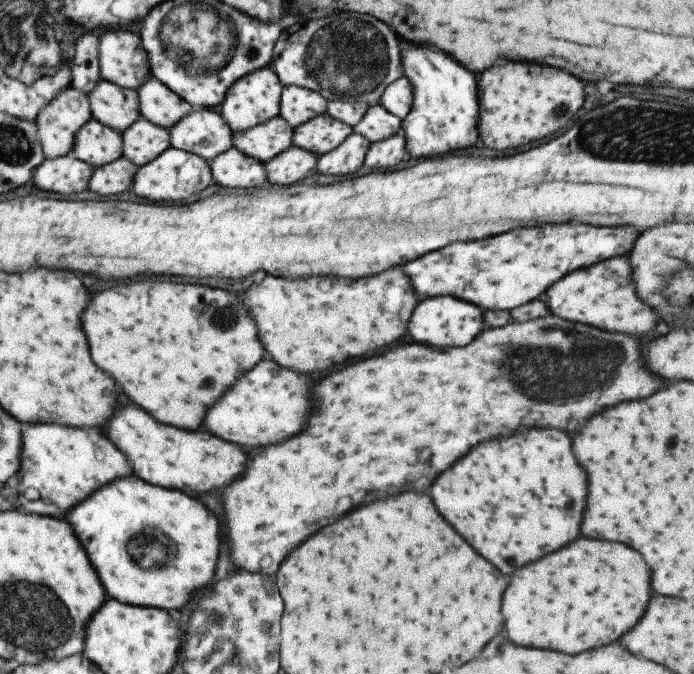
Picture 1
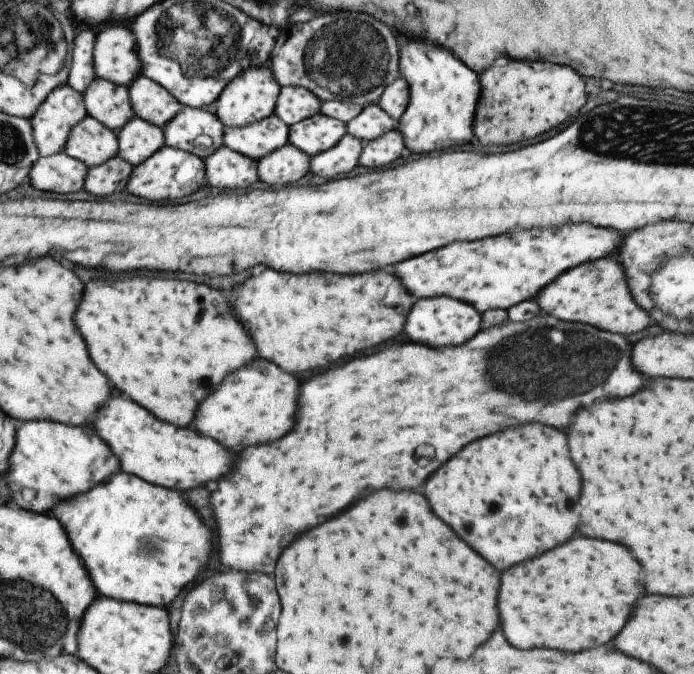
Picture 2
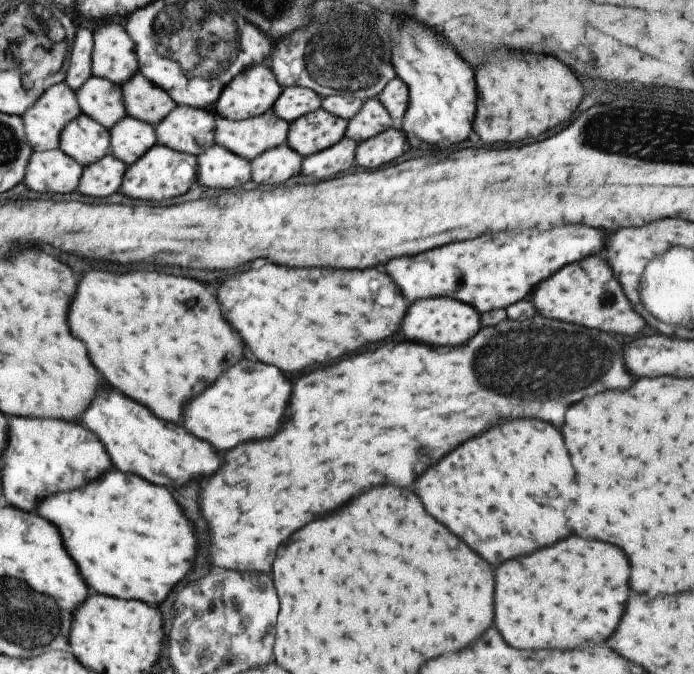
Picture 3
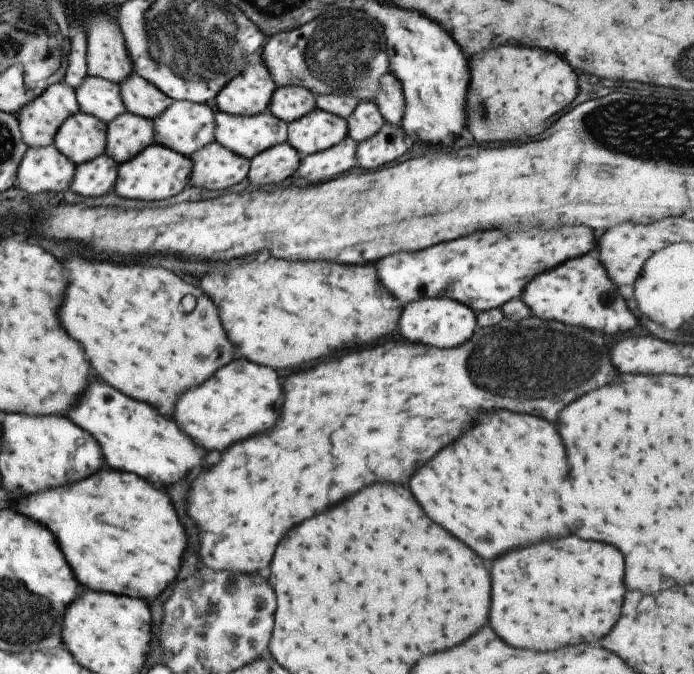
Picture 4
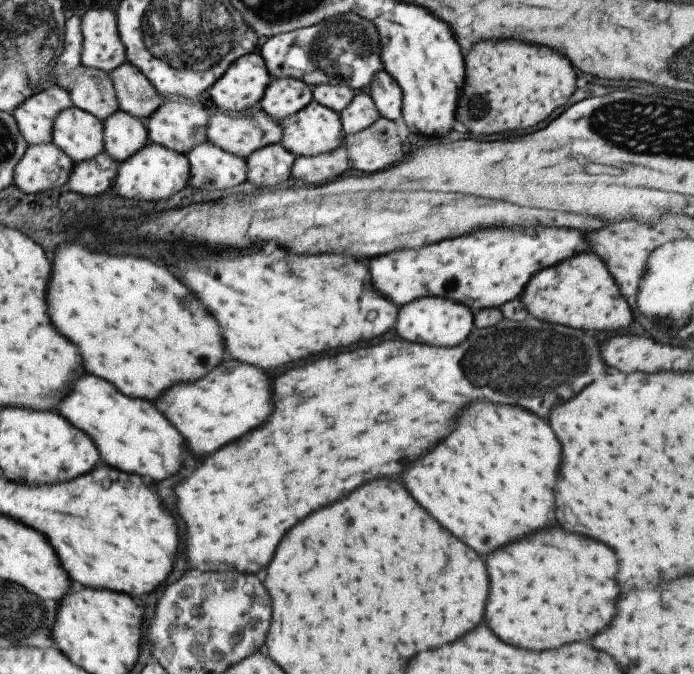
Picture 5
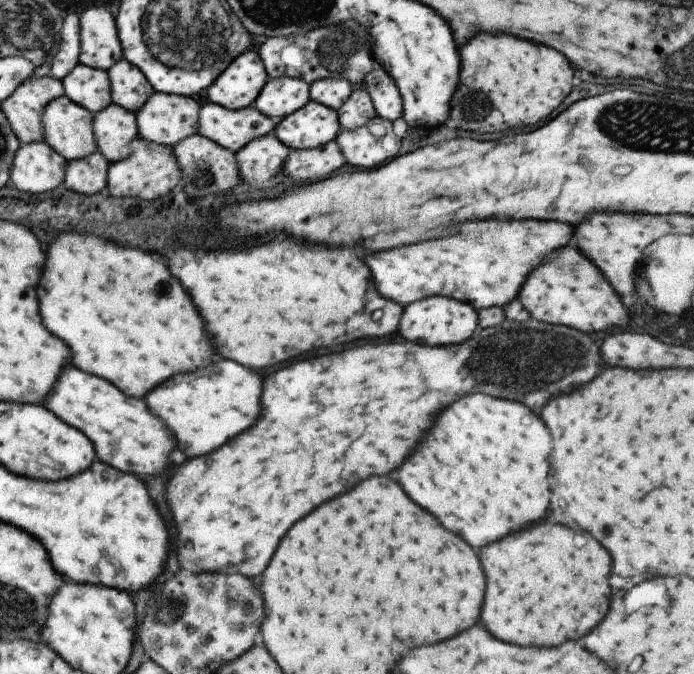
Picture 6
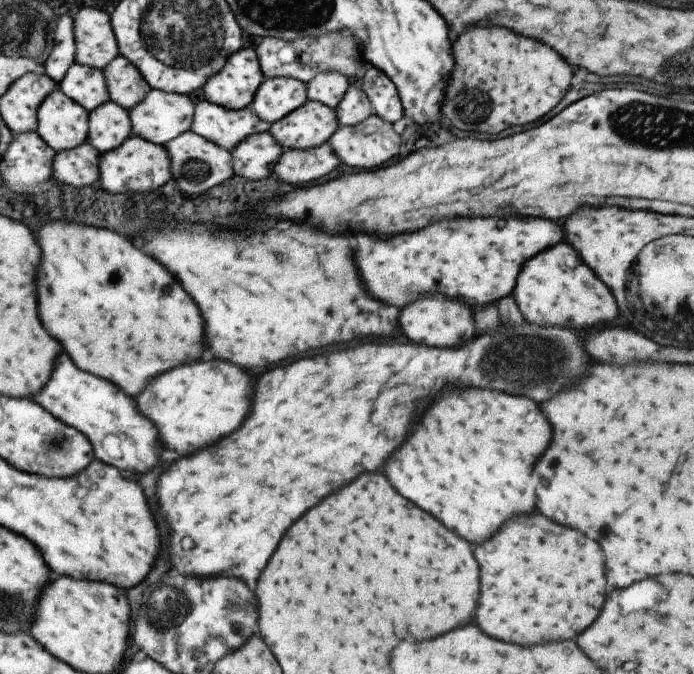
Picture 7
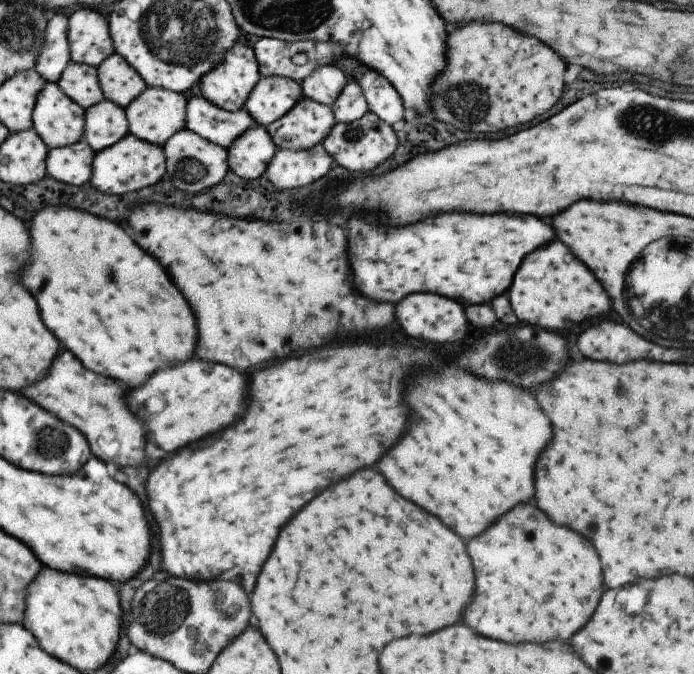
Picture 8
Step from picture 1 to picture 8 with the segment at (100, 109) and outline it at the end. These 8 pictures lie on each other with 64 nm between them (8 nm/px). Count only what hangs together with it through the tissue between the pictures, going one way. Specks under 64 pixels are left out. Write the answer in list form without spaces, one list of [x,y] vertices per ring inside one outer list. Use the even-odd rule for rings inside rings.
[[[69,61],[56,83],[63,94],[82,109],[89,108],[105,99],[97,80],[96,67]]]

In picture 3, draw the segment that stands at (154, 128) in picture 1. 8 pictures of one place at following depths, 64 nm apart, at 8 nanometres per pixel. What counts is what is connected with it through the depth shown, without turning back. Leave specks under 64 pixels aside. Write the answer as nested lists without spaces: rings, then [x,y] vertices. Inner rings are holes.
[[[125,116],[111,126],[109,132],[108,153],[121,160],[123,164],[131,166],[137,158],[141,158],[151,146],[155,146],[157,136],[153,125]]]

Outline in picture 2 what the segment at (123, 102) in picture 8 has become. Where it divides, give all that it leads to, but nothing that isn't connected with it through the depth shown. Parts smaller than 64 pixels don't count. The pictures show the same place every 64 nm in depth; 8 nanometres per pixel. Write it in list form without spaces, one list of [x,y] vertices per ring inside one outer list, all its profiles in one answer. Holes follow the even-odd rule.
[[[137,76],[127,87],[133,115],[163,128],[183,106],[153,80]]]

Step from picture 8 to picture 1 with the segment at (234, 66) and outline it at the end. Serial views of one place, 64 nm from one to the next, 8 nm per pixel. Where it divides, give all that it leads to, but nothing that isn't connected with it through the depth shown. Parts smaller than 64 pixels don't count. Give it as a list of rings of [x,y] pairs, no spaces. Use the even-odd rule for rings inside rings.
[[[264,66],[254,70],[251,74],[245,74],[243,78],[235,80],[219,105],[219,114],[232,132],[245,132],[252,126],[265,124],[267,120],[275,118],[279,114],[279,98],[281,98],[282,84],[275,72]]]

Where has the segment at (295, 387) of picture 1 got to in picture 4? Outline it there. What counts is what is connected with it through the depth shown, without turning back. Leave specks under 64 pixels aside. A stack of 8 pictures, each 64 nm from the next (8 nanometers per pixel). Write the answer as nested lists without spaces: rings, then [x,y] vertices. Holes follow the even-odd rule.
[[[231,360],[221,366],[201,386],[185,390],[177,396],[173,406],[173,420],[177,428],[203,450],[223,450],[255,432],[273,426],[281,406],[279,378],[271,368],[255,366],[247,360]]]

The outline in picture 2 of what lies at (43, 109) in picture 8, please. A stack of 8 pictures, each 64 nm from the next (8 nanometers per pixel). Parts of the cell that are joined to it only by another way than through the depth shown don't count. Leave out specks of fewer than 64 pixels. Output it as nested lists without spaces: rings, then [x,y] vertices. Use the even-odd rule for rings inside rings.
[[[89,115],[73,126],[65,144],[65,154],[88,168],[117,157],[116,133]]]

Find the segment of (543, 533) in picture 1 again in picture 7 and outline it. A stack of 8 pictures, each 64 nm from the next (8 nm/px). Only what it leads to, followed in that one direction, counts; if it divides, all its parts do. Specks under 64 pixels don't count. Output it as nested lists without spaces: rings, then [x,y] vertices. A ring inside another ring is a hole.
[[[447,386],[431,404],[429,408],[423,412],[423,416],[417,420],[415,430],[409,440],[405,440],[395,452],[387,459],[383,466],[383,474],[387,476],[389,484],[395,488],[397,494],[401,494],[403,498],[411,500],[415,506],[419,506],[422,510],[429,512],[431,516],[435,516],[437,520],[443,522],[448,530],[455,530],[455,534],[459,534],[463,540],[475,544],[481,542],[483,538],[487,538],[489,534],[493,534],[507,518],[511,518],[513,514],[530,514],[533,511],[539,512],[535,508],[535,494],[539,494],[539,482],[541,482],[541,474],[545,474],[545,470],[541,470],[541,459],[539,456],[543,454],[543,450],[547,448],[551,440],[551,426],[547,422],[547,418],[541,414],[541,410],[537,408],[537,404],[531,398],[523,396],[511,396],[510,394],[502,394],[496,390],[483,390],[482,388],[459,388],[456,386]]]

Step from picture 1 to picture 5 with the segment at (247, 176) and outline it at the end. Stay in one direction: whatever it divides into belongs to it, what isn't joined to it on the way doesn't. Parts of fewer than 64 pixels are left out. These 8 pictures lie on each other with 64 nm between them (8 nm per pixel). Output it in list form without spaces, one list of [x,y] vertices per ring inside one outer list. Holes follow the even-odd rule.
[[[209,141],[193,146],[184,156],[189,164],[187,184],[195,190],[229,190],[246,180],[245,160]]]

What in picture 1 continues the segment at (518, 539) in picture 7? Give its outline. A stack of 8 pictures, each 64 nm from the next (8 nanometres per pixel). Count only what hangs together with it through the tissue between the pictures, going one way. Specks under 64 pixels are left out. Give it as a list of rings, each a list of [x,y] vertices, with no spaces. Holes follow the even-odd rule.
[[[577,538],[571,544],[513,570],[503,590],[501,614],[505,618],[507,640],[523,648],[549,648],[565,654],[577,654],[617,640],[629,626],[639,620],[649,600],[649,570],[635,550],[603,540]]]

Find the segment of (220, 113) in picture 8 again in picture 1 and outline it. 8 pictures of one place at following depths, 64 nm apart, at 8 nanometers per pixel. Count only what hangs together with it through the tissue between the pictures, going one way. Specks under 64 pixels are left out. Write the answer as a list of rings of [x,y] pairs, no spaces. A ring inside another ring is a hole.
[[[277,115],[245,132],[233,132],[231,142],[243,154],[264,163],[293,145],[292,132],[292,127]]]

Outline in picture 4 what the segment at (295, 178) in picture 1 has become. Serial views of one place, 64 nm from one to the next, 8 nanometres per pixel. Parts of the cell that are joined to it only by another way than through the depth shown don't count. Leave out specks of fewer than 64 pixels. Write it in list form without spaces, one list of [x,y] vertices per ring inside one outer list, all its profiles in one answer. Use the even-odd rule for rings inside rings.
[[[287,142],[262,150],[249,159],[245,186],[269,186],[294,178],[300,157]]]

